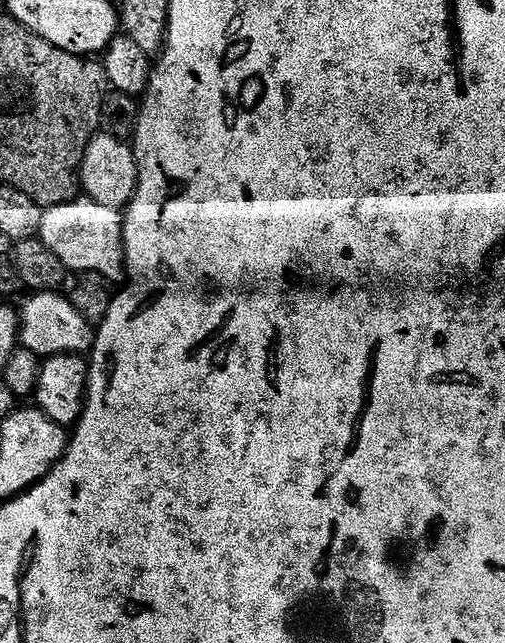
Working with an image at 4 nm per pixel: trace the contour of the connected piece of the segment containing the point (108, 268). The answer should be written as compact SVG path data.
M87 198L45 208L38 238L68 267L69 273L93 272L109 282L125 279L124 221L115 208L98 206Z

